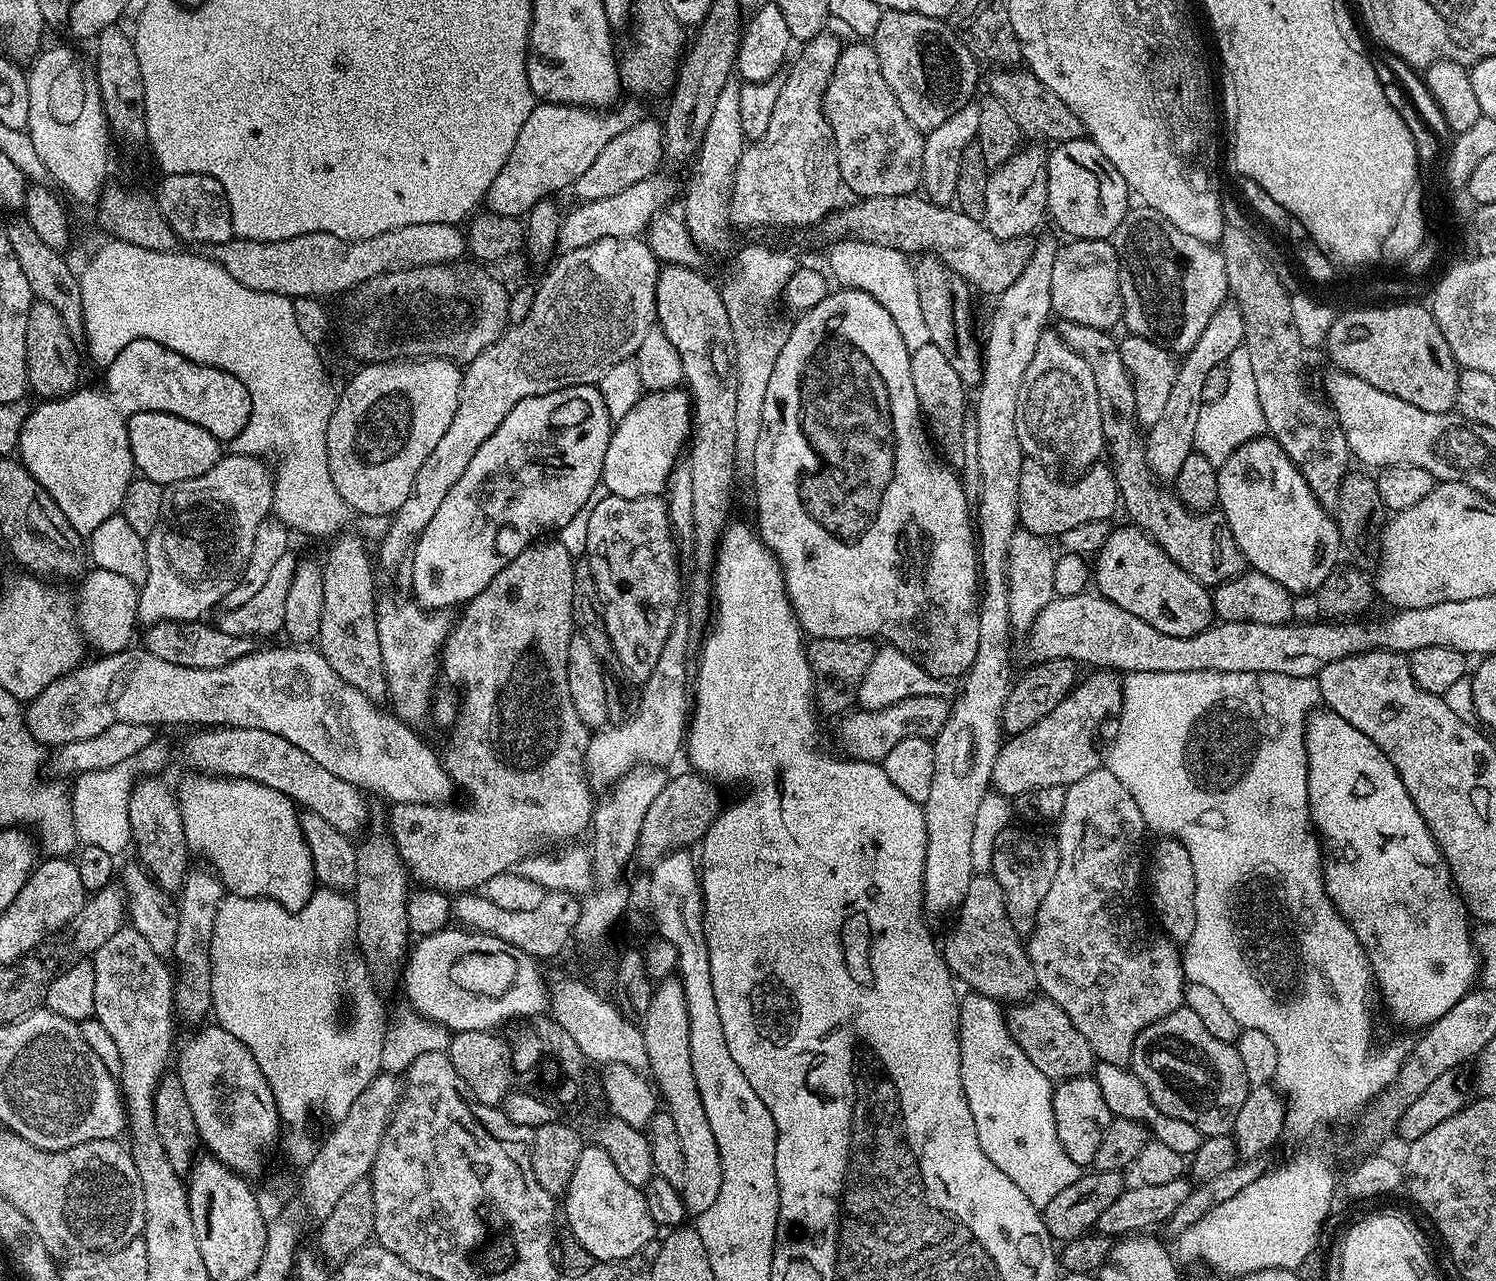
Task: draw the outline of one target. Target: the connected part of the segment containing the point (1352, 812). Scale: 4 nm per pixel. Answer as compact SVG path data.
M1316 710L1309 715L1308 724L1304 728L1304 745L1308 755L1308 801L1310 802L1310 814L1315 831L1318 833L1318 839L1326 855L1323 857L1324 862L1324 885L1328 891L1328 897L1332 899L1332 904L1340 913L1341 918L1351 926L1358 942L1364 948L1368 960L1372 963L1372 974L1374 977L1375 987L1378 989L1378 996L1384 999L1384 1004L1388 1007L1388 1012L1400 1024L1420 1024L1427 1026L1433 1024L1446 1010L1450 1010L1458 1003L1463 996L1467 996L1472 983L1478 980L1478 953L1474 943L1473 933L1468 932L1470 925L1470 913L1464 906L1464 899L1456 890L1456 885L1452 883L1452 871L1448 869L1447 862L1444 861L1444 855L1436 845L1436 839L1430 834L1422 814L1414 806L1410 794L1406 794L1406 786L1402 786L1402 778L1398 778L1398 770L1362 734L1362 730L1354 730L1346 718L1342 718L1338 713L1331 710Z

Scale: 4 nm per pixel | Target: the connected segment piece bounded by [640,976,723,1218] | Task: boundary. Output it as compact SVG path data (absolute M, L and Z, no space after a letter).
M671 976L659 981L653 989L647 1010L642 1014L640 1024L643 1041L646 1042L649 1075L666 1102L664 1108L677 1127L681 1139L682 1154L685 1155L685 1182L681 1196L685 1213L699 1218L710 1206L714 1206L722 1190L722 1164L714 1132L710 1130L709 1119L701 1102L701 1094L694 1076L692 1054L689 1044L689 1012L686 1008L684 983L679 977Z

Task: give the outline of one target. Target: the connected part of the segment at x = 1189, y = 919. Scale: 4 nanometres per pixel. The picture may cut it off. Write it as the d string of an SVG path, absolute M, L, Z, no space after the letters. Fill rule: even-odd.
M1164 838L1159 843L1146 868L1146 896L1152 899L1152 908L1156 911L1155 923L1164 935L1177 945L1184 946L1187 945L1190 934L1194 934L1196 921L1194 866L1190 862L1190 854L1186 854L1186 846L1182 846L1177 840Z

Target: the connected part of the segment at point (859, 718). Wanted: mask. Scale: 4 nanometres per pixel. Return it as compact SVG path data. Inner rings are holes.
M929 694L911 696L897 704L889 704L880 712L852 710L843 717L840 724L840 744L844 747L843 755L854 760L882 762L898 742L911 736L934 738L948 721L949 701L942 697Z

